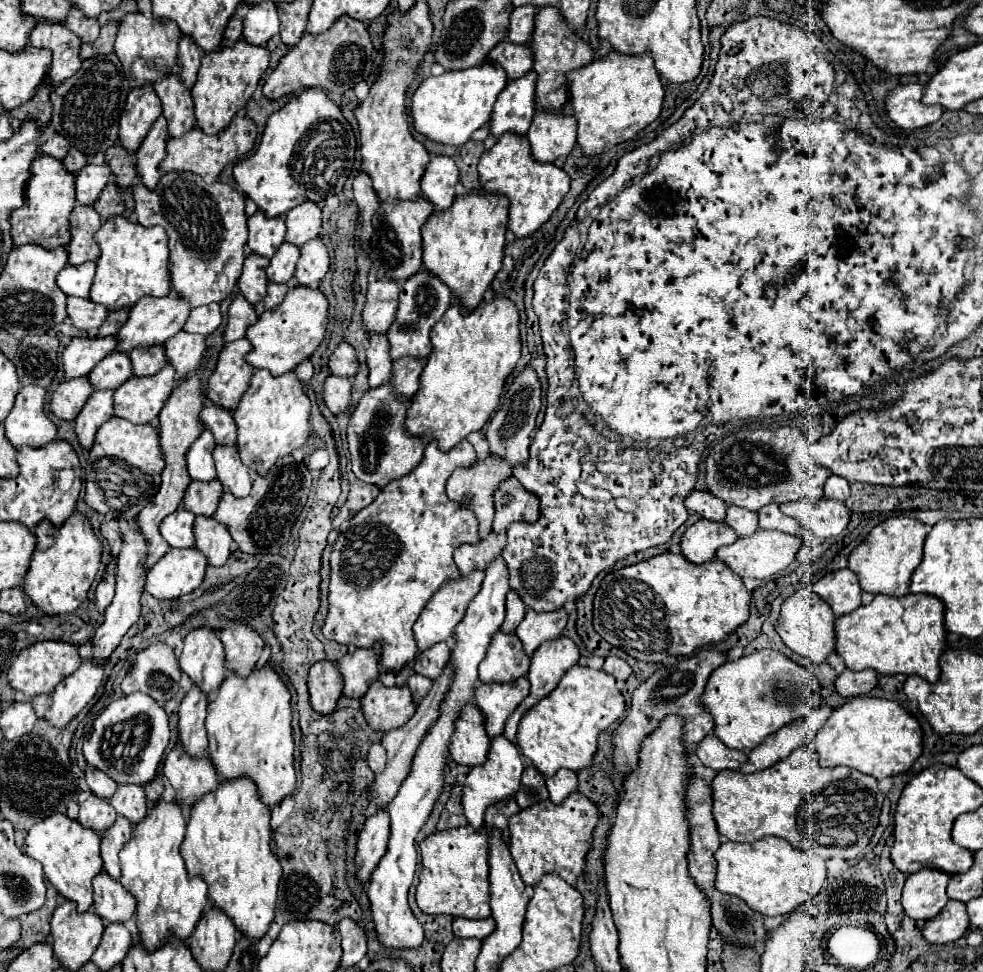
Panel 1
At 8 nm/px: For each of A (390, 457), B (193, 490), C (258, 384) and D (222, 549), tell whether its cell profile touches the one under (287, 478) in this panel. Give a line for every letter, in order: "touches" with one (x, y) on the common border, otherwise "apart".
A: apart
B: touches (218, 504)
C: touches (271, 467)
D: touches (227, 531)

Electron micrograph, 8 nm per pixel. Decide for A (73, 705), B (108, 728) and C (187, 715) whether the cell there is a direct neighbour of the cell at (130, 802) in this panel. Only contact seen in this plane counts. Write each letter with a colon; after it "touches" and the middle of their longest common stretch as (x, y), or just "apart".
A: apart
B: touches (131, 783)
C: apart

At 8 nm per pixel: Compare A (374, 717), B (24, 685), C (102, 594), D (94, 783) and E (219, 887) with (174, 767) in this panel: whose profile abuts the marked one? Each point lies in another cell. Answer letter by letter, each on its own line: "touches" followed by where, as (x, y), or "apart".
A: apart
B: apart
C: apart
D: apart
E: touches (205, 796)

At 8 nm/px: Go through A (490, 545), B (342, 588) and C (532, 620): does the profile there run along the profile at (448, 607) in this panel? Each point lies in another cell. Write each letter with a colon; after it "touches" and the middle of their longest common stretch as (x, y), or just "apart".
A: touches (472, 570)
B: touches (424, 607)
C: apart

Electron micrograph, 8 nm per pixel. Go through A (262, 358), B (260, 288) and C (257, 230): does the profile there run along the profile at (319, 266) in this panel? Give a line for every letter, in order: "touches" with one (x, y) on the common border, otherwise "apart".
A: touches (300, 286)
B: apart
C: apart

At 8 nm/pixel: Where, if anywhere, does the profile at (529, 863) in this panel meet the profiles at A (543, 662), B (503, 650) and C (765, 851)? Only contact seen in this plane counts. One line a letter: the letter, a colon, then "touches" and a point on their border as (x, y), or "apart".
A: apart
B: apart
C: apart

